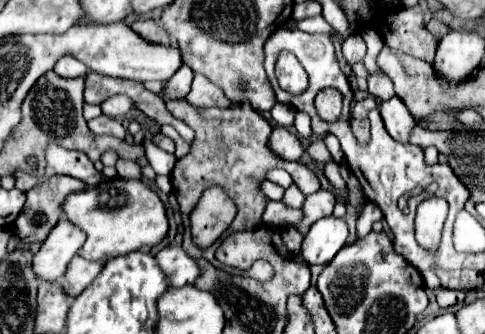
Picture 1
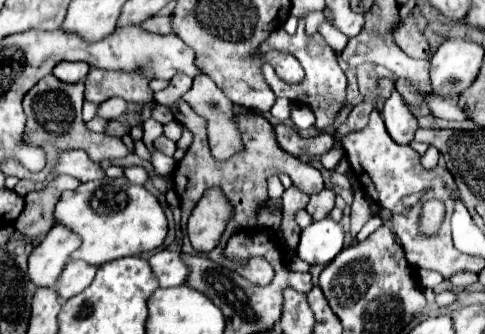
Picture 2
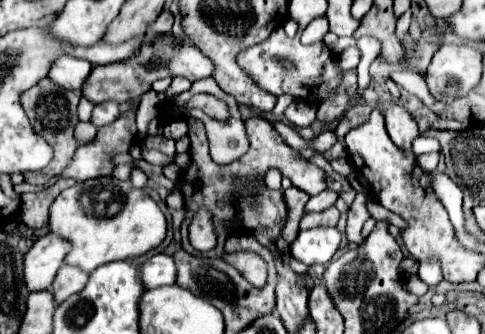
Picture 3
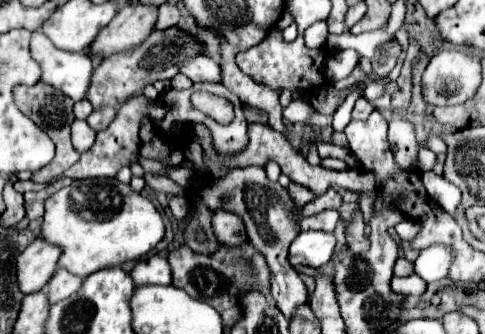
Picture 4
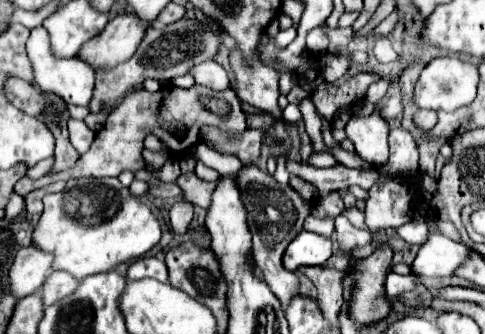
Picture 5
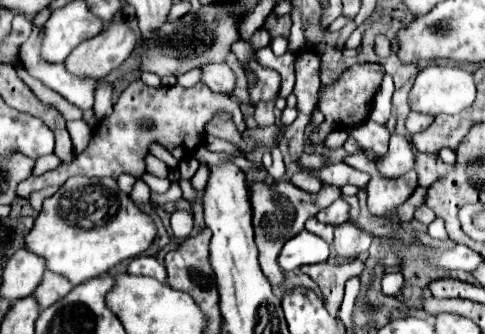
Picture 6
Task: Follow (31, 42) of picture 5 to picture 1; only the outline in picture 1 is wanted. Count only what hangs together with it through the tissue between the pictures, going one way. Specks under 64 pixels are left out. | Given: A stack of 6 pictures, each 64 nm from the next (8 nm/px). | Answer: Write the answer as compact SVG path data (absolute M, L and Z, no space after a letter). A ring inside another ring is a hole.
M66 54L66 56L62 56L62 58L56 62L54 72L56 72L58 76L62 76L62 78L78 78L78 76L86 76L88 68L86 68L82 62L78 62L74 56Z

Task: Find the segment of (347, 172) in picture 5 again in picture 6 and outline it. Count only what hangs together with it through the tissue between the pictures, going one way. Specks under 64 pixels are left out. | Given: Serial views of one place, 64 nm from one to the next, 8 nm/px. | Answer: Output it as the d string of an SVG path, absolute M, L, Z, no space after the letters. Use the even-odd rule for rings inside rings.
M344 162L332 164L332 166L316 172L316 176L322 180L322 184L334 184L338 188L342 188L344 184L354 184L358 188L364 188L370 182L370 176L366 172L360 172Z

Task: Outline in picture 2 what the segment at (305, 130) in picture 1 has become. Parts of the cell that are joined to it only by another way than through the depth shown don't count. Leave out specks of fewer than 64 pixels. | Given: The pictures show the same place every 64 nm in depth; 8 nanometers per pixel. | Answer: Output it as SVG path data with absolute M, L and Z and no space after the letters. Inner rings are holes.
M292 104L292 110L290 110L290 120L294 122L296 128L300 130L306 130L314 124L314 116L312 116L312 110L306 106L306 104Z

